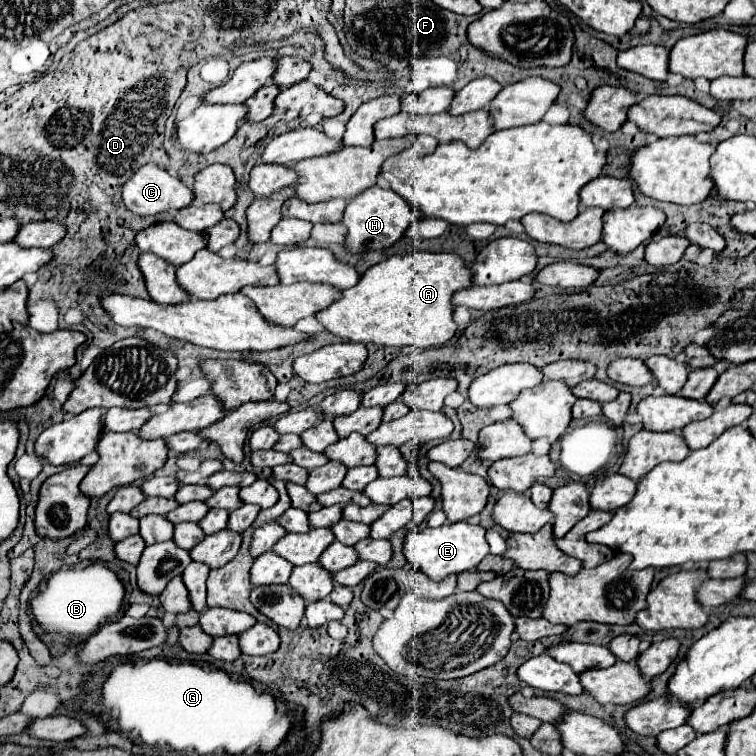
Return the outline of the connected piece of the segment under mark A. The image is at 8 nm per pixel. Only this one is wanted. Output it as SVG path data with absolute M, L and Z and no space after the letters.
M414 251L408 255L392 255L382 263L370 267L358 281L358 285L342 291L342 297L334 301L330 307L316 313L318 321L334 335L340 335L350 341L366 341L376 345L390 345L390 347L440 347L450 341L458 329L452 319L452 295L464 287L472 285L472 269L466 267L464 259L456 253L426 253Z

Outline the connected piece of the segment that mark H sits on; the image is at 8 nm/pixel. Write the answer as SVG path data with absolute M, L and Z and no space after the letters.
M374 185L348 201L348 207L342 219L342 223L348 227L346 247L352 253L386 249L394 245L416 223L416 219L418 219L418 213L416 209L412 209L412 205L408 205L408 201L400 199L398 193L394 193L392 189L382 189Z

